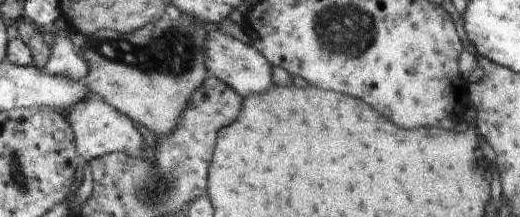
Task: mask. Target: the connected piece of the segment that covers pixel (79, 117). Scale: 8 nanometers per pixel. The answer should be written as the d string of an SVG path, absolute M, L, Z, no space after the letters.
M91 96L79 101L77 104L74 104L71 110L67 111L67 116L69 117L73 132L78 136L78 153L81 154L82 157L85 157L87 162L112 152L120 152L129 154L130 157L142 158L143 137L136 127L134 127L132 119L126 114L114 109L113 105L110 105L109 102L105 102L102 98Z

